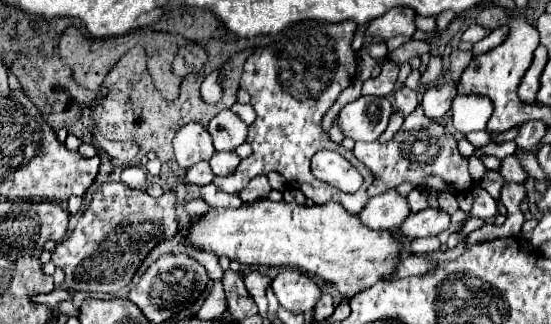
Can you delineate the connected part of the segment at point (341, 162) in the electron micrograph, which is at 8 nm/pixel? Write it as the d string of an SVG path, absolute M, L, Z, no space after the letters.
M321 150L311 160L311 172L315 178L335 186L341 192L353 194L361 186L361 174L353 170L351 162L347 162L341 154L331 150Z

